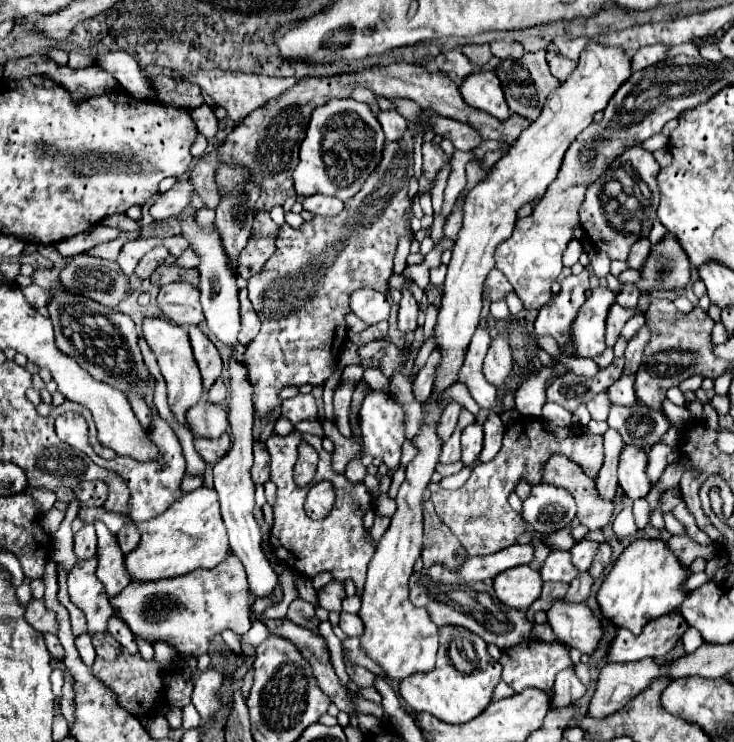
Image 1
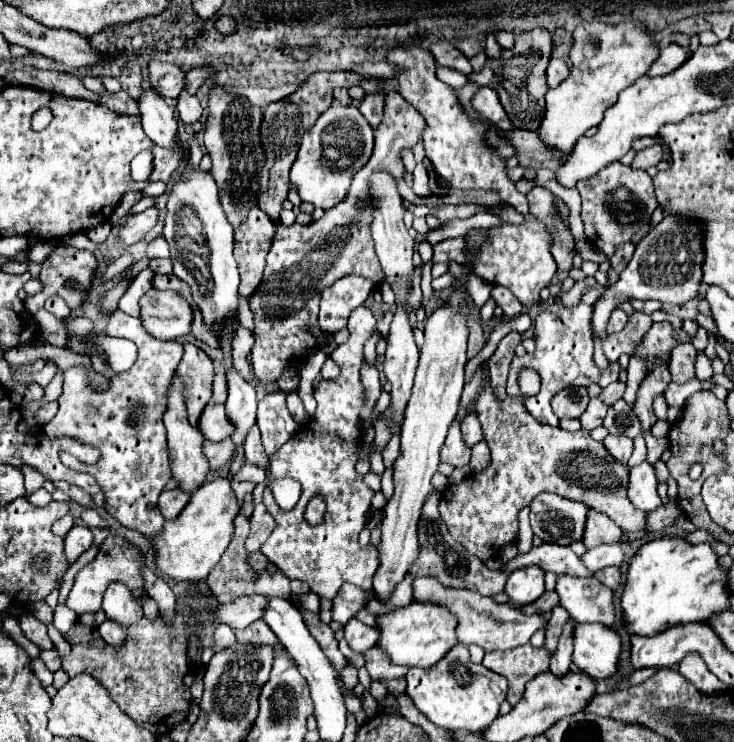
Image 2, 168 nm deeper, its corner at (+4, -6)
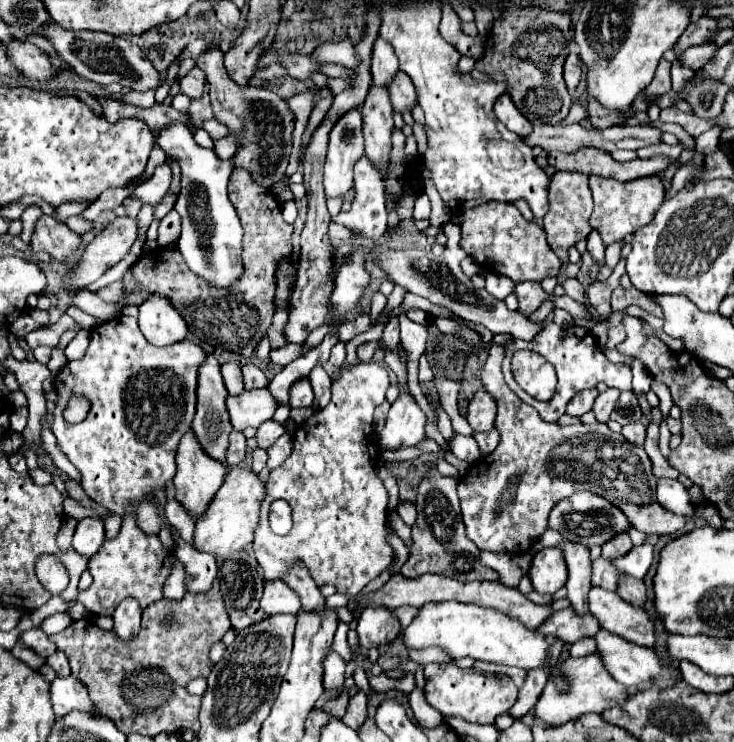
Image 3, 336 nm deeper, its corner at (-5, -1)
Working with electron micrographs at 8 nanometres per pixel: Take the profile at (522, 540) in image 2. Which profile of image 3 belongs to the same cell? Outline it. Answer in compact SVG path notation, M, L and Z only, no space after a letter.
M427 462L427 466L429 470L425 472L417 488L417 522L411 532L413 546L409 552L409 560L401 568L401 574L405 578L417 578L423 574L443 574L459 582L499 580L499 574L495 570L481 564L479 548L465 534L457 496L457 480L441 476L433 462Z

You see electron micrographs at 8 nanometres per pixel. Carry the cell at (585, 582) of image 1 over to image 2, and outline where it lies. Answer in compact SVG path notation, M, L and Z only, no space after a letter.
M560 605L552 609L552 617L550 617L548 627L546 627L546 645L544 645L550 653L556 651L556 643L558 643L558 639L562 635L564 625L568 623L568 619L570 619L570 615Z

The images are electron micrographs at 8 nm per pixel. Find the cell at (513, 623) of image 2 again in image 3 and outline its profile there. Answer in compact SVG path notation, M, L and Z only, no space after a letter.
M565 608L555 612L547 622L543 622L543 626L539 626L537 632L545 636L555 636L573 644L579 638L593 638L599 632L599 628L601 626L599 622L595 622L595 616L591 616L591 612L579 618L579 614L575 614L571 608Z

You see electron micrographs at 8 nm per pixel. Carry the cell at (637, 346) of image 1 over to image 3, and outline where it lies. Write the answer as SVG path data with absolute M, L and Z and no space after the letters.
M609 388L607 392L603 392L603 394L597 396L597 400L595 400L593 408L591 408L591 412L593 412L595 418L597 418L597 422L603 422L603 424L609 422L609 414L613 412L613 408L615 408L615 400L619 398L619 394L621 394L619 390Z

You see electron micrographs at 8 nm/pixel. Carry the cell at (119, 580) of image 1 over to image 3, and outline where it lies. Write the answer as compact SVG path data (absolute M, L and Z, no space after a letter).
M125 598L113 614L113 632L119 640L131 640L139 634L141 626L141 608L135 598Z

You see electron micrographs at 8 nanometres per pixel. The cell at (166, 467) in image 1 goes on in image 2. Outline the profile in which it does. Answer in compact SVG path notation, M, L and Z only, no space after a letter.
M116 311L106 327L106 335L112 337L126 337L130 341L136 343L138 347L138 359L132 365L130 371L120 373L118 377L110 379L110 389L106 393L96 393L90 385L88 385L88 377L84 373L84 369L68 369L66 377L64 377L64 391L58 397L60 409L56 413L56 417L44 425L44 431L50 437L58 437L58 435L72 435L84 443L90 443L94 447L100 449L102 457L96 465L86 465L78 461L78 471L86 471L90 475L96 477L100 489L106 495L106 511L118 519L124 527L128 529L136 529L142 535L150 537L152 533L162 529L162 523L166 521L164 515L160 513L158 507L158 497L164 491L166 483L172 479L170 475L170 453L166 447L166 429L162 425L162 413L166 409L166 389L172 381L172 375L182 359L182 345L178 341L158 341L152 335L146 335L140 319L130 317L122 311Z

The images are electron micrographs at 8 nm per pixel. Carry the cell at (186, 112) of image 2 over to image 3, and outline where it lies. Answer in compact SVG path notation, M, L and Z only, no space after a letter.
M197 66L191 68L181 80L179 80L181 92L187 94L189 98L201 98L203 90L205 90L205 74L203 70L199 70Z

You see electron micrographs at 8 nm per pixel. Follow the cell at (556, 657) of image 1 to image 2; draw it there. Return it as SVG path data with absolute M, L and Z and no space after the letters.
M526 643L510 651L486 653L482 665L508 679L508 701L516 705L524 695L526 683L542 671L550 671L550 653Z

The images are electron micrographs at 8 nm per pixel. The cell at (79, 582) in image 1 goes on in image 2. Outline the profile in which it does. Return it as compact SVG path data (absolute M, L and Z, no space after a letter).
M110 533L100 549L98 555L94 557L94 561L90 561L88 565L84 565L80 569L80 573L74 577L74 587L66 599L66 605L70 609L74 609L78 615L84 613L96 613L102 607L102 595L106 591L106 585L110 581L122 581L128 589L134 587L142 587L142 577L140 577L140 563L142 563L142 555L138 553L138 549L134 545L130 545L126 539Z

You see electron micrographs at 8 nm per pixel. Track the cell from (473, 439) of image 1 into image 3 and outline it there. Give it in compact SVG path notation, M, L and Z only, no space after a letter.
M481 388L469 402L467 420L475 432L487 432L495 426L495 416L497 416L495 398L485 388Z

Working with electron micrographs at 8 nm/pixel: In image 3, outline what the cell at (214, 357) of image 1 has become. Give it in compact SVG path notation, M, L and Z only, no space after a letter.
M207 356L205 364L199 370L199 388L197 388L197 412L193 420L193 434L199 440L203 452L211 458L215 458L221 464L227 464L225 454L227 454L227 442L229 434L233 430L229 418L227 418L227 408L225 408L225 398L227 398L227 388L223 384L221 372L219 372L219 362L215 356Z

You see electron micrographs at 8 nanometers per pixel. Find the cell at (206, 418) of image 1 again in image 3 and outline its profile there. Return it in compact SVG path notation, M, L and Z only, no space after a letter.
M269 388L249 390L239 396L227 398L227 410L235 430L245 430L247 426L257 428L265 420L271 420L277 408L279 408L279 402L269 392Z

